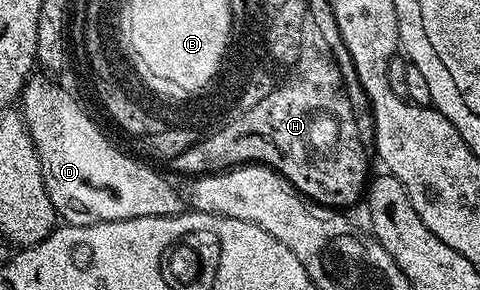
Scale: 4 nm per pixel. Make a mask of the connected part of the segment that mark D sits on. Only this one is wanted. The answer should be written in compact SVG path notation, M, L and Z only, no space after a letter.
M38 76L30 77L29 81L25 83L25 87L21 90L21 96L19 99L19 113L25 120L25 128L29 131L31 140L33 141L33 147L37 149L37 155L39 156L39 164L41 165L41 171L43 172L43 180L45 181L45 187L47 188L47 196L51 200L51 204L56 208L58 215L68 225L71 226L90 226L91 224L99 224L100 222L118 222L119 220L131 220L132 218L142 218L143 216L167 216L168 214L180 214L183 210L183 194L176 190L167 179L161 174L156 174L149 166L144 166L141 162L136 162L132 158L133 154L126 152L116 145L113 146L105 139L106 131L102 129L100 125L98 127L95 123L89 119L89 114L68 94L65 90L60 90L55 83L52 82L52 77L41 76L45 78L37 78Z

